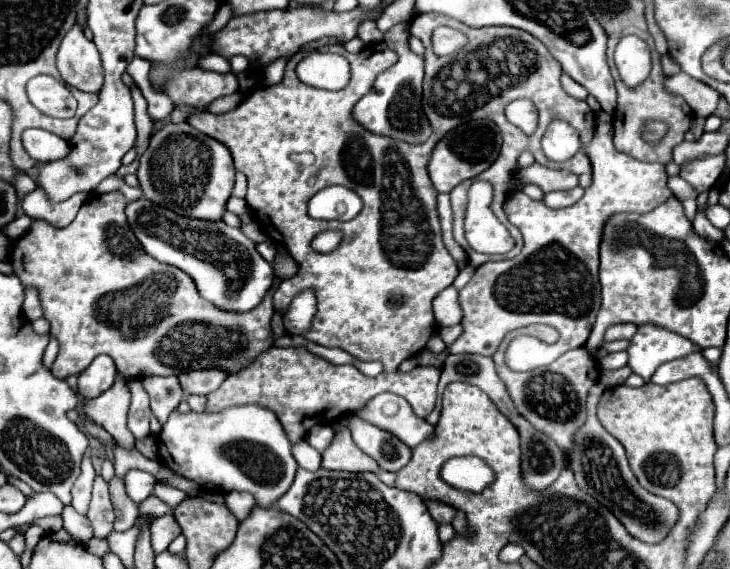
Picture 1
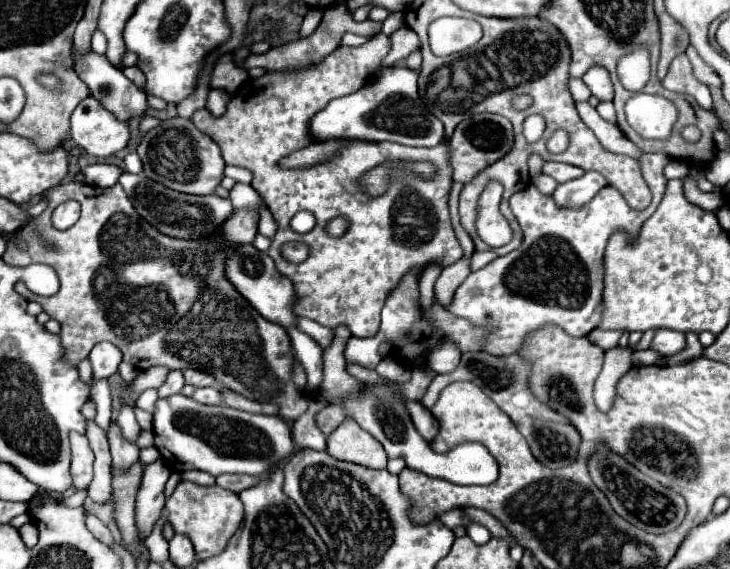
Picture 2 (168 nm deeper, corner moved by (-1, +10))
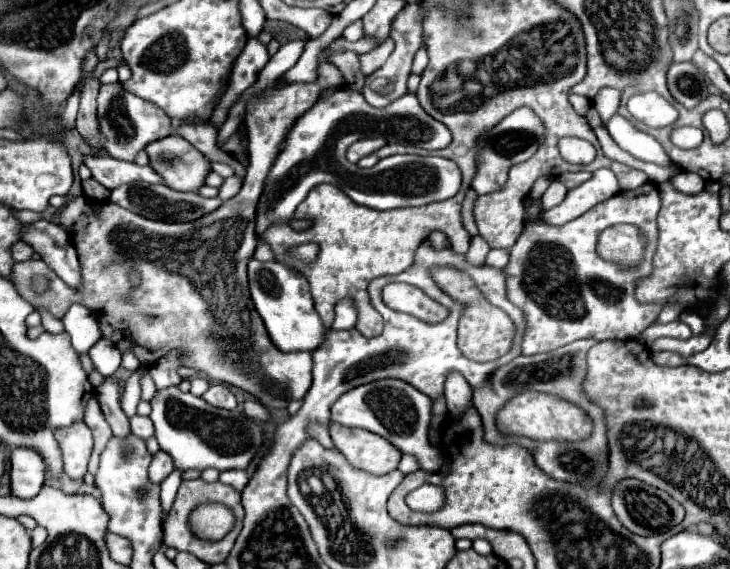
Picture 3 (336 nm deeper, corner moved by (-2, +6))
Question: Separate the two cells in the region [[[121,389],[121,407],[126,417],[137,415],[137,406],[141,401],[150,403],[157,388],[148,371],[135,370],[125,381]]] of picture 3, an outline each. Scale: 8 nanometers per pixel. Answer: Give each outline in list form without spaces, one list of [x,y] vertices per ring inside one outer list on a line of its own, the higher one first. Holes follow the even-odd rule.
[[[144,368],[135,370],[121,389],[121,407],[126,417],[137,415],[137,406],[141,402],[141,378],[145,373]]]
[[[146,371],[143,378],[141,378],[141,401],[150,403],[153,394],[157,392],[157,388],[152,381],[148,371]]]

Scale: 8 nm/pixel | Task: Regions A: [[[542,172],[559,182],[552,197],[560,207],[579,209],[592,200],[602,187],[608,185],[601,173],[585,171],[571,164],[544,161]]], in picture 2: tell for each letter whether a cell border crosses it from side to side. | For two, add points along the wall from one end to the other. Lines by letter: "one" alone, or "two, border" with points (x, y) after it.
A: two, border (586, 173), (572, 179), (559, 183)

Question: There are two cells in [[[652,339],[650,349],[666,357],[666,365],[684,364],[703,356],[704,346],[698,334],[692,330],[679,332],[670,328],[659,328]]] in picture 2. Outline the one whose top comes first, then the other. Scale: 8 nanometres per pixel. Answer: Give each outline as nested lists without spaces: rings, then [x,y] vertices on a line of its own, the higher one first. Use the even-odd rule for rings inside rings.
[[[659,328],[652,339],[650,349],[665,356],[680,354],[685,349],[685,333],[670,328]]]
[[[692,330],[684,333],[686,338],[685,349],[678,355],[666,357],[666,365],[684,364],[703,356],[704,346],[699,342],[698,334],[694,334]]]

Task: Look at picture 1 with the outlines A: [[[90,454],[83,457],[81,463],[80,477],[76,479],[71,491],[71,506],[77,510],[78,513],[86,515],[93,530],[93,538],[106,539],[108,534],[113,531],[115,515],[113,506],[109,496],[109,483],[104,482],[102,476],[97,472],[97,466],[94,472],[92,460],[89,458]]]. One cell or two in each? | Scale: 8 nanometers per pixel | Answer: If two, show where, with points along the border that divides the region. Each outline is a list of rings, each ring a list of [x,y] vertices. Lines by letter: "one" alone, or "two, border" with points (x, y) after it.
A: two, border (98, 474), (92, 482), (92, 491), (86, 514)

